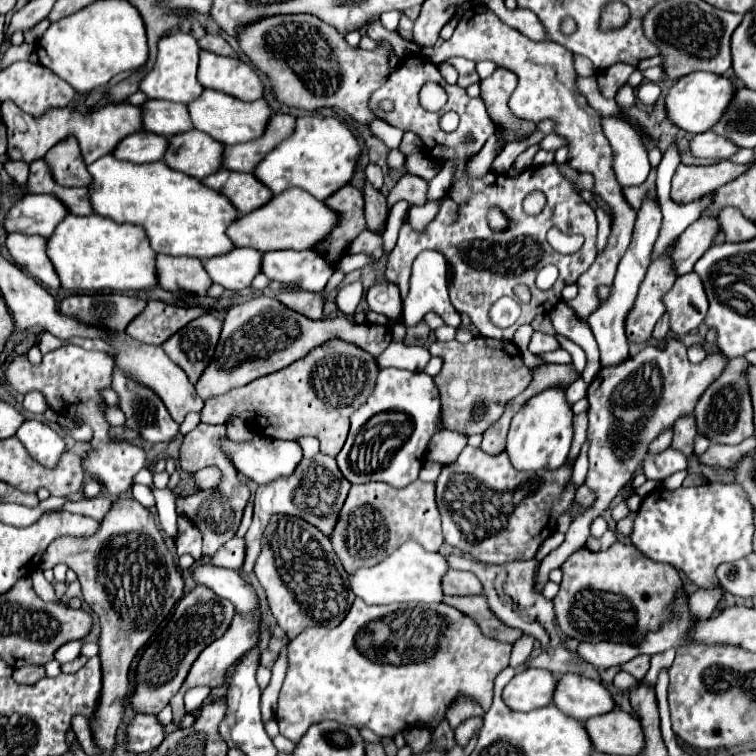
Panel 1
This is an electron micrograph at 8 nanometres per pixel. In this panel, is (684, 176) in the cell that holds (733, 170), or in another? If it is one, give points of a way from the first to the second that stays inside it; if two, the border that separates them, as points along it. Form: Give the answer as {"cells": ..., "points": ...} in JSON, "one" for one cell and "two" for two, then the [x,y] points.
{"cells":"one","points":[[709,179]]}

